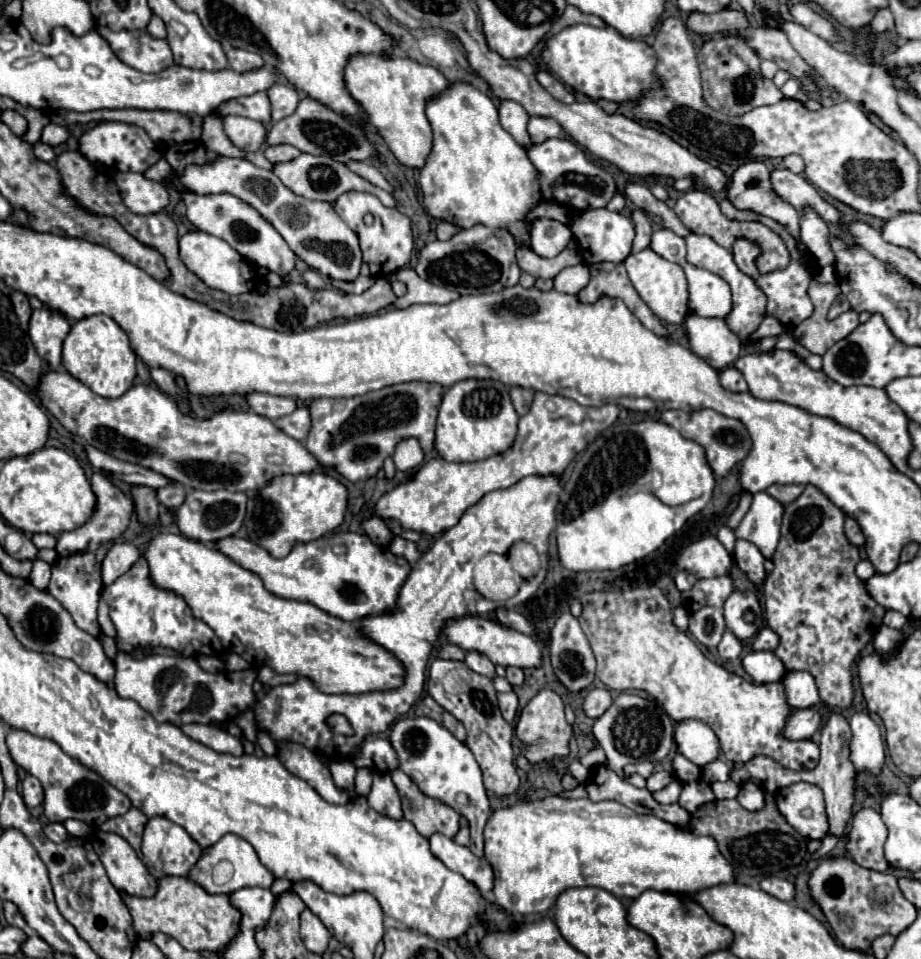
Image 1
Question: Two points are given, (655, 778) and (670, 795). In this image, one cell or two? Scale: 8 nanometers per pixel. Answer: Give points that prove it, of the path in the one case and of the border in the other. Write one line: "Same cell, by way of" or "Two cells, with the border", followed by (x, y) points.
Two cells, with the border (653, 792), (661, 791), (664, 787), (668, 787), (675, 778)

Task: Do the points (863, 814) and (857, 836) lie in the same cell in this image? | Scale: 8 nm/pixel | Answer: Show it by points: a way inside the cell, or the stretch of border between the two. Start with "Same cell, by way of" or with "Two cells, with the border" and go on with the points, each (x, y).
Same cell, by way of (855, 835)

